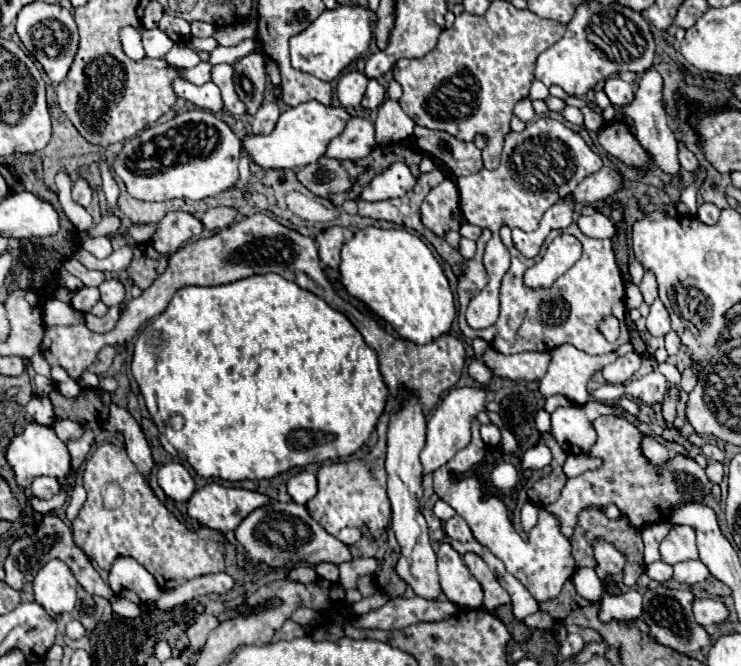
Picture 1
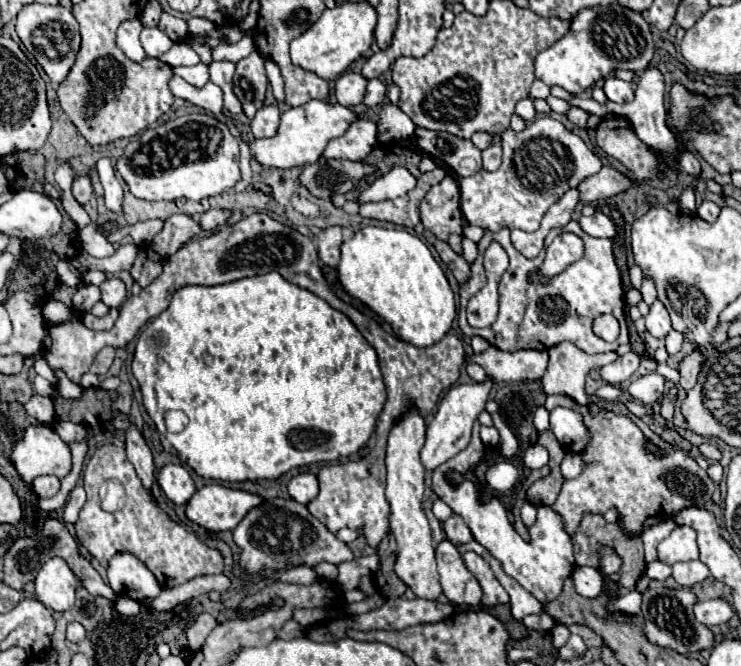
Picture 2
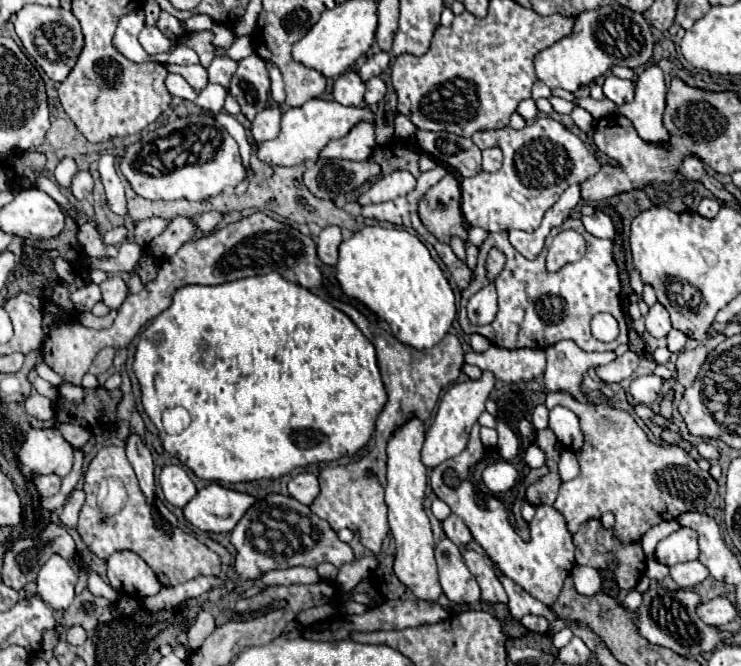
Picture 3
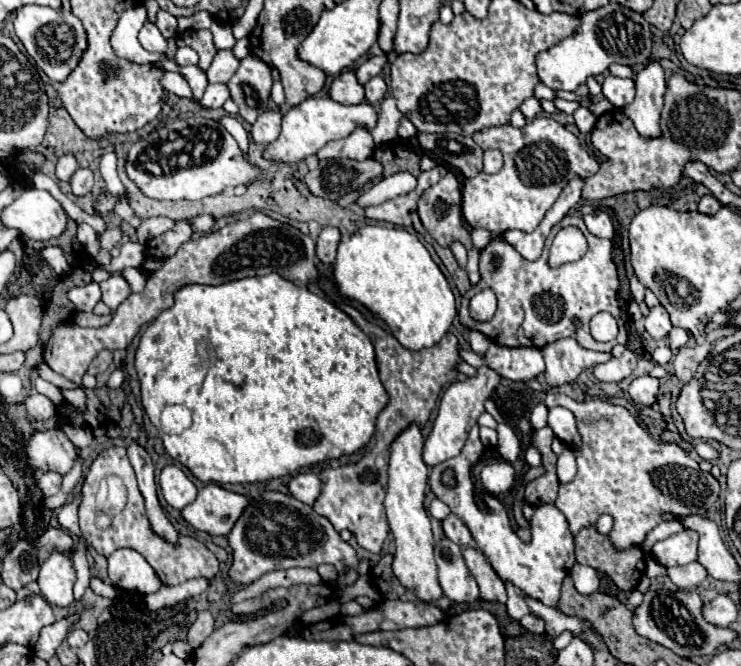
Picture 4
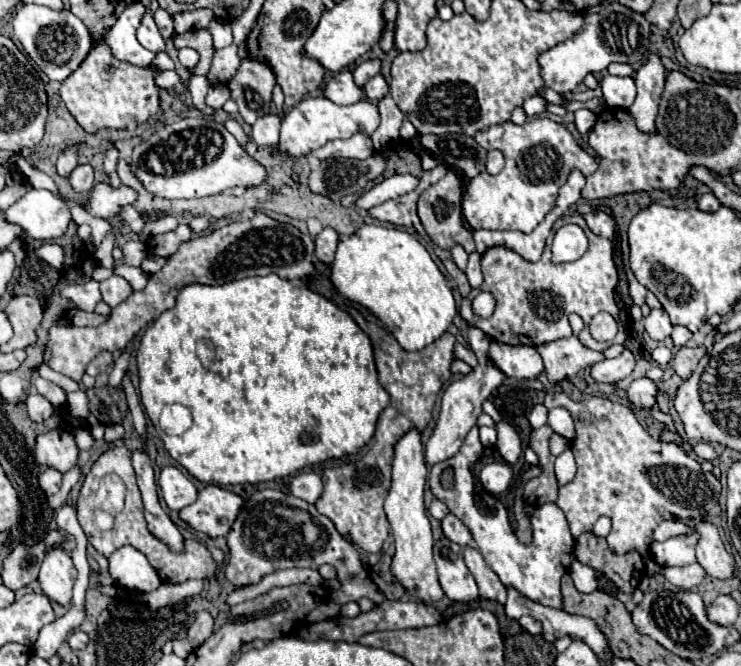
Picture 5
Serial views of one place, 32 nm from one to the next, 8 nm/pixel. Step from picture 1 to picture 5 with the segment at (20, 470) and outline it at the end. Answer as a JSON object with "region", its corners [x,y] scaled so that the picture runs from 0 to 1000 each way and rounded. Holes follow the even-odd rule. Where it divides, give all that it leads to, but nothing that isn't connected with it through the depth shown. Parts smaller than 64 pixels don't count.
{"region":[[[67,646],[62,652],[54,652],[49,658],[49,670],[46,670],[46,688],[57,703],[76,703],[84,712],[92,709],[103,694],[105,694],[105,670],[100,664],[100,658],[84,646]]]}

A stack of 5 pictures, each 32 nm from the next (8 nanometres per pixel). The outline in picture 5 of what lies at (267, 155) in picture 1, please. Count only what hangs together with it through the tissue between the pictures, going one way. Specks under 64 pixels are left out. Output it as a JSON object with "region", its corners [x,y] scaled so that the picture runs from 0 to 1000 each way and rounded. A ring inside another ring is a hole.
{"region":[[[435,144],[426,147],[413,147],[405,156],[399,156],[383,177],[381,183],[381,195],[378,195],[378,213],[375,213],[375,225],[378,228],[389,228],[391,234],[413,234],[418,225],[437,219],[445,210],[467,210],[475,207],[480,198],[489,198],[494,204],[499,204],[513,186],[513,174],[510,174],[510,162],[507,156],[502,156],[499,150],[486,150],[480,156],[472,159],[459,159],[451,156]]]}

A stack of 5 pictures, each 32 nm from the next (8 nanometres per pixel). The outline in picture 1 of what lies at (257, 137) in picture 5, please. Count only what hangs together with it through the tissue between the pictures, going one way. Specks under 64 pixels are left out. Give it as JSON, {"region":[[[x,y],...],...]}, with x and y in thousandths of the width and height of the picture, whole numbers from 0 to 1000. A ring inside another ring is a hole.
{"region":[[[356,153],[345,174],[340,177],[340,198],[343,201],[362,201],[372,189],[372,180],[378,174],[378,162],[367,153]]]}

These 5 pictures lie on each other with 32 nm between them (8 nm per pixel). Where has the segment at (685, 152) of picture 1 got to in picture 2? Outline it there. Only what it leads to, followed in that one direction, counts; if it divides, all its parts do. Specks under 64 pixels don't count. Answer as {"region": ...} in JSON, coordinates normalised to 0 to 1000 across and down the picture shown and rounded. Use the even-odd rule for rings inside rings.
{"region":[[[920,228],[918,231],[918,255],[926,258],[928,264],[934,264],[934,267],[945,267],[945,261],[947,261],[945,243],[934,228]]]}

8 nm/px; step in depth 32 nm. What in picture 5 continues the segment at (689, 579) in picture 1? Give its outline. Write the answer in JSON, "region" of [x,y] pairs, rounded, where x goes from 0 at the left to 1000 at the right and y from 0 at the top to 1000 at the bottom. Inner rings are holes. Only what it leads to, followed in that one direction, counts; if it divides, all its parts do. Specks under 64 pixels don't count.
{"region":[[[931,847],[931,850],[920,850],[920,853],[893,853],[891,862],[910,880],[915,883],[939,883],[947,868],[953,865],[950,853],[945,847]]]}

